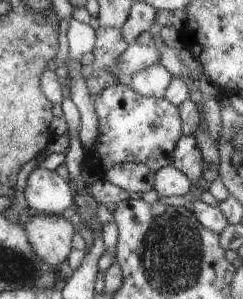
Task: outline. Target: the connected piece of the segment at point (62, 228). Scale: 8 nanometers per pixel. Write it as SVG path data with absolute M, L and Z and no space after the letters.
M34 215L22 224L38 259L59 269L73 251L74 227L68 215Z

